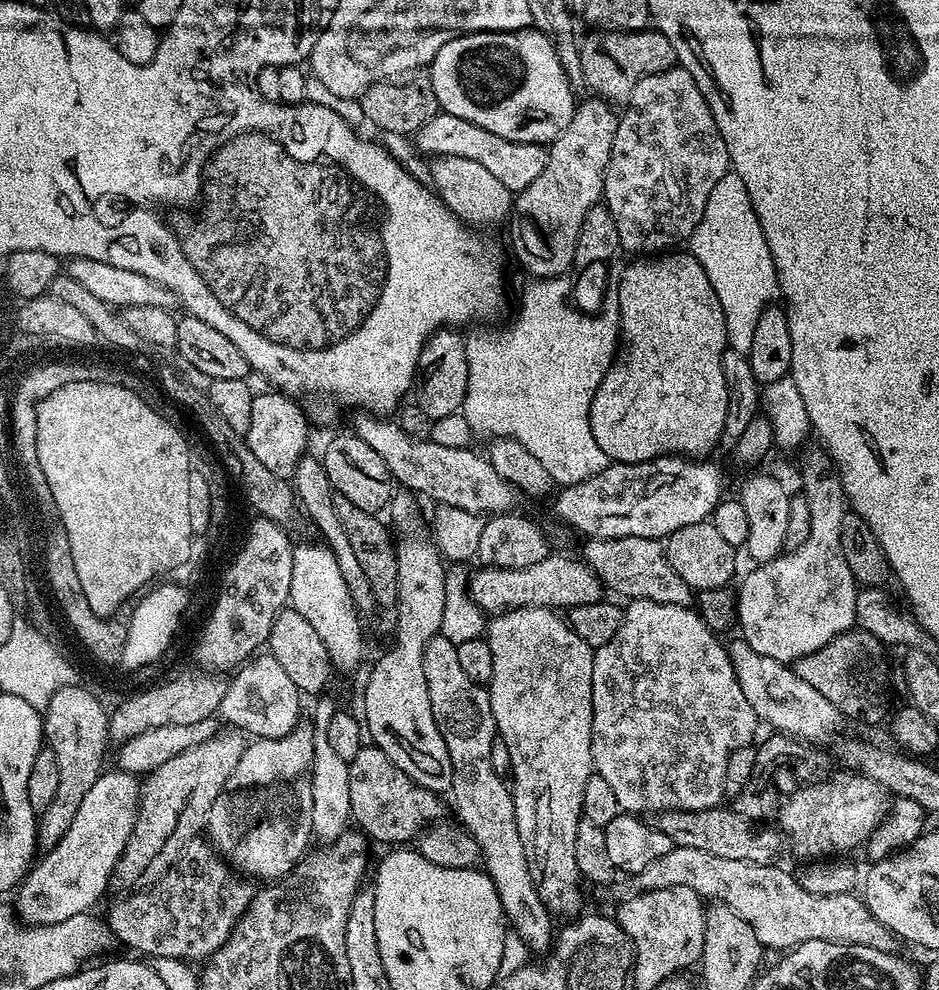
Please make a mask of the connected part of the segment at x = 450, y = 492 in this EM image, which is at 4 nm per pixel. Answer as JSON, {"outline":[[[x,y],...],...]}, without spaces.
{"outline":[[[360,414],[356,420],[354,435],[362,438],[366,446],[382,454],[386,470],[390,470],[393,481],[401,489],[421,497],[429,496],[437,505],[457,507],[476,516],[491,518],[497,514],[508,514],[516,504],[517,489],[494,470],[487,455],[476,453],[472,448],[452,449],[438,446],[433,440],[415,440],[402,434],[399,423],[375,414]]]}

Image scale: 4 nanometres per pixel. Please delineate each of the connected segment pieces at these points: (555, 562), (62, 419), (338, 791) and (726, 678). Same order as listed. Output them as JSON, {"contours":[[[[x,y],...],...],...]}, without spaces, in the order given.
{"contours":[[[[550,554],[539,562],[520,568],[481,567],[469,577],[472,600],[488,614],[499,614],[509,608],[550,608],[567,610],[605,599],[604,583],[581,559]]],[[[70,382],[66,386],[62,386],[62,390],[54,390],[54,394],[50,394],[42,402],[40,407],[40,461],[42,461],[42,470],[48,472],[48,480],[51,488],[56,492],[56,500],[58,506],[65,512],[64,520],[66,521],[66,527],[69,528],[72,535],[72,552],[74,558],[78,561],[80,568],[80,574],[84,580],[88,582],[86,588],[89,599],[93,599],[94,606],[98,606],[100,610],[110,610],[113,607],[122,607],[129,603],[128,599],[139,590],[140,587],[145,584],[151,585],[152,572],[160,572],[160,568],[168,568],[168,564],[176,564],[176,560],[184,560],[184,552],[188,552],[188,478],[194,474],[194,467],[192,467],[192,460],[188,457],[188,444],[184,441],[184,436],[180,433],[181,429],[175,424],[166,422],[166,418],[162,418],[162,414],[158,414],[152,407],[149,406],[147,399],[143,395],[140,396],[139,391],[133,389],[126,389],[119,384],[107,384],[106,382]]],[[[324,698],[313,703],[310,722],[314,730],[314,760],[311,768],[311,828],[313,837],[321,843],[338,839],[341,833],[347,831],[351,821],[350,782],[348,761],[339,757],[330,742],[327,741],[326,727],[330,718],[336,713],[336,706],[324,706]]],[[[628,600],[624,608],[624,621],[622,626],[618,626],[618,634],[614,634],[614,638],[610,638],[610,642],[606,642],[606,646],[595,649],[594,674],[592,675],[592,767],[595,775],[606,778],[606,783],[614,789],[614,794],[618,797],[618,806],[625,813],[648,814],[644,812],[649,812],[649,814],[655,814],[658,812],[677,812],[678,810],[706,810],[707,808],[717,807],[725,799],[726,762],[730,758],[730,754],[734,754],[734,750],[749,747],[757,739],[756,727],[758,727],[758,721],[750,702],[746,702],[746,694],[742,694],[742,686],[738,686],[738,678],[734,674],[734,666],[728,657],[727,647],[723,643],[720,645],[720,640],[721,637],[706,626],[706,622],[700,617],[700,613],[695,607],[674,606],[673,604],[650,602],[649,600]]]]}

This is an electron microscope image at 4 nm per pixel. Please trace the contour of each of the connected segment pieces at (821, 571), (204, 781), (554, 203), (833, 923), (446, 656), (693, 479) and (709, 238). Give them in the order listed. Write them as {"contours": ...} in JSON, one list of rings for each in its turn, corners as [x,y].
{"contours":[[[[815,446],[800,464],[802,495],[810,505],[810,535],[802,546],[774,560],[757,563],[736,592],[736,619],[742,638],[758,654],[791,665],[814,650],[857,627],[855,598],[858,585],[842,555],[842,518],[846,511],[844,487],[831,456]]],[[[228,726],[218,730],[206,742],[186,750],[186,754],[178,754],[178,758],[170,758],[170,762],[162,762],[158,770],[147,773],[140,790],[140,810],[136,813],[134,828],[116,863],[114,876],[117,881],[136,884],[132,886],[151,886],[176,863],[184,847],[205,831],[210,810],[223,794],[226,782],[230,774],[234,774],[234,766],[238,766],[238,758],[242,758],[245,747],[245,733]]],[[[603,98],[581,99],[570,118],[570,126],[556,133],[547,145],[548,161],[542,174],[514,196],[512,252],[532,278],[563,276],[576,258],[578,230],[593,206],[604,194],[606,166],[610,150],[614,150],[614,134],[618,112]]],[[[673,846],[670,854],[662,854],[662,858],[650,862],[650,866],[631,877],[633,889],[636,892],[649,892],[660,890],[666,886],[690,886],[705,901],[719,902],[730,906],[734,914],[746,918],[750,926],[754,926],[754,934],[758,934],[758,942],[765,949],[780,948],[779,950],[791,950],[797,948],[802,942],[811,940],[825,940],[835,944],[853,944],[854,946],[871,946],[873,950],[883,952],[896,952],[898,946],[897,937],[893,936],[890,929],[882,926],[874,914],[864,904],[863,899],[855,891],[840,894],[814,894],[804,889],[799,879],[772,864],[751,864],[734,858],[718,858],[706,850],[694,850],[693,848],[678,848]]],[[[437,634],[426,642],[422,670],[426,670],[426,690],[430,690],[430,710],[452,763],[450,797],[456,803],[455,819],[478,842],[485,871],[494,882],[494,890],[498,890],[504,919],[511,931],[520,936],[529,953],[547,953],[554,943],[554,916],[541,900],[534,878],[530,878],[526,850],[522,838],[518,838],[511,787],[503,775],[491,768],[490,752],[498,733],[488,689],[470,682],[470,677],[462,671],[456,644],[450,636]]],[[[669,454],[666,456],[655,456],[653,460],[643,460],[642,462],[634,462],[633,464],[622,464],[619,462],[609,463],[598,474],[594,474],[594,478],[586,478],[586,482],[578,482],[577,484],[565,484],[559,489],[560,493],[556,496],[552,508],[556,511],[556,516],[560,520],[565,520],[570,527],[576,532],[581,532],[584,538],[594,540],[609,540],[610,538],[650,538],[651,540],[663,541],[668,536],[674,534],[676,530],[682,529],[684,526],[693,525],[696,522],[707,521],[715,508],[721,502],[724,492],[724,476],[720,473],[720,468],[716,464],[711,464],[708,458],[689,458],[679,454]]],[[[729,170],[718,186],[710,190],[706,210],[690,241],[690,251],[694,258],[698,258],[702,270],[706,270],[714,294],[718,294],[726,318],[728,347],[748,353],[750,342],[754,342],[758,318],[762,318],[762,310],[775,301],[772,299],[777,299],[778,285],[774,258],[770,246],[766,246],[766,234],[762,234],[750,194],[746,194],[746,186],[742,186],[742,178],[738,178],[736,172]]]]}

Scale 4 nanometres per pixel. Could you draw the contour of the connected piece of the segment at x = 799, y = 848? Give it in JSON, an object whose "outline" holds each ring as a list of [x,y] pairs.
{"outline":[[[859,774],[844,775],[848,776],[841,780],[805,783],[800,786],[804,788],[790,793],[788,801],[779,805],[778,827],[790,848],[805,856],[805,861],[836,858],[841,855],[839,852],[848,852],[859,844],[861,847],[888,814],[890,796],[881,784]]]}

